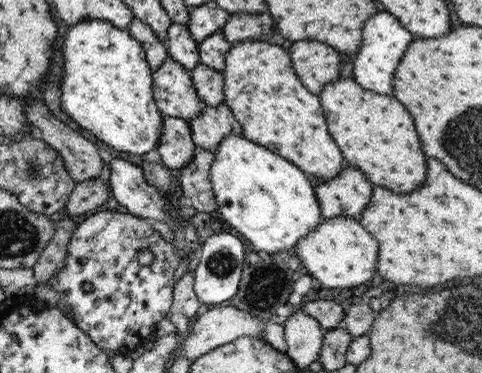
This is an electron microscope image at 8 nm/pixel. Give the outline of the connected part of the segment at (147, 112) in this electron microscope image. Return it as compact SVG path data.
M101 19L72 25L62 41L60 73L60 107L72 121L119 152L142 157L158 147L164 115L156 107L152 95L152 70L148 67L142 47L126 30L116 29Z

